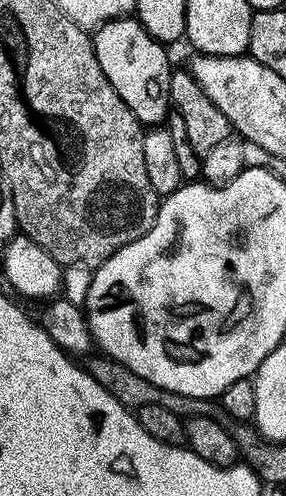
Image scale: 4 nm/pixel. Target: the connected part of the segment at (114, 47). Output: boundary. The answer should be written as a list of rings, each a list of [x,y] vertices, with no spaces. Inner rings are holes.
[[[135,17],[111,19],[108,23],[95,28],[92,35],[94,53],[98,57],[98,65],[102,65],[102,73],[106,73],[106,81],[114,85],[114,93],[126,101],[130,113],[141,125],[160,125],[165,122],[165,108],[160,108],[162,85],[167,85],[172,76],[173,64],[168,64],[165,44],[160,43],[140,24]]]

